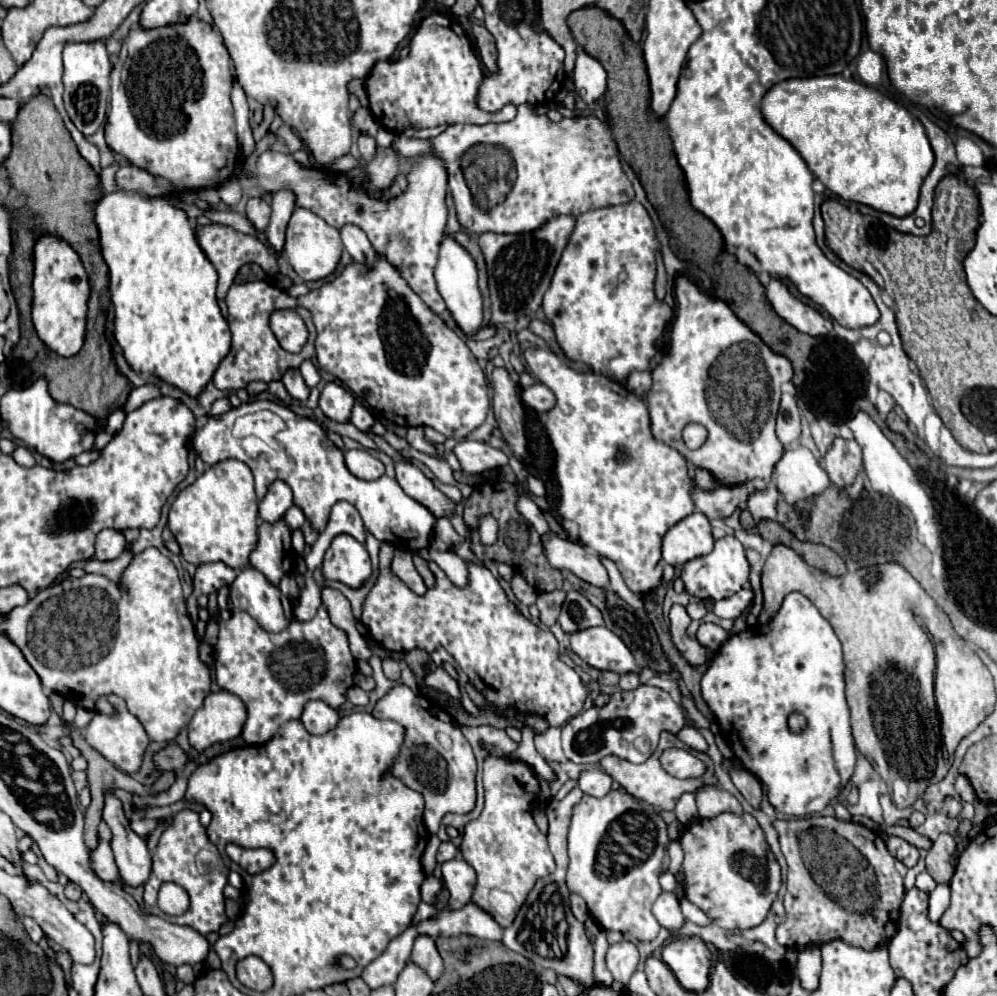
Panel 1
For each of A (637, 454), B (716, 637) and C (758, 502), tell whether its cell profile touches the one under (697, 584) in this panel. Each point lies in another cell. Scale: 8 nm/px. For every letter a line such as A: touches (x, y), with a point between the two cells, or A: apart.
A: apart
B: apart
C: apart

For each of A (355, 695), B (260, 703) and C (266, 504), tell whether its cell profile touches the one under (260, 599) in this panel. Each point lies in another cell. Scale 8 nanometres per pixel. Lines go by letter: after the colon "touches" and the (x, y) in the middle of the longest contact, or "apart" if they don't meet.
A: apart
B: touches (259, 624)
C: apart

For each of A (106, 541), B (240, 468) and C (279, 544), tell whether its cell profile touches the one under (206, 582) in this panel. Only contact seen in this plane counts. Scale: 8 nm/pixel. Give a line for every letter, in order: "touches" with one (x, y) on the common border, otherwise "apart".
A: apart
B: touches (219, 561)
C: apart

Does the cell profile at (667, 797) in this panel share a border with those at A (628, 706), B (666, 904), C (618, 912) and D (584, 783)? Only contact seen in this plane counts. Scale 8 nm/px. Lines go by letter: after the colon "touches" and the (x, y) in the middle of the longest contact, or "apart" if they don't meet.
A: touches (646, 759)
B: apart
C: touches (640, 799)
D: touches (605, 772)

